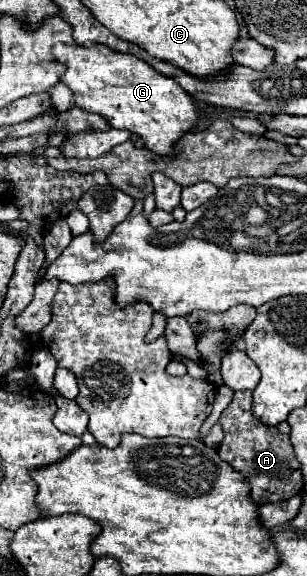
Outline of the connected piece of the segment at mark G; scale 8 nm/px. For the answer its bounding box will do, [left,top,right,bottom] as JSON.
[56,45,200,157]

